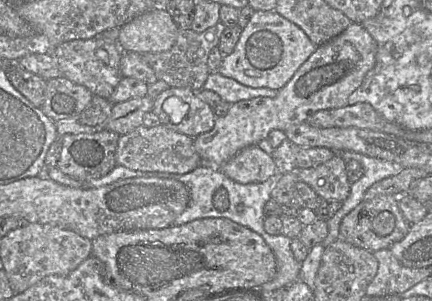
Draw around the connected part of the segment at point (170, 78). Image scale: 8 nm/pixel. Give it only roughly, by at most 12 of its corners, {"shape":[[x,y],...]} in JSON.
{"shape":[[225,28],[179,29],[164,52],[143,53],[157,81],[202,90]]}

